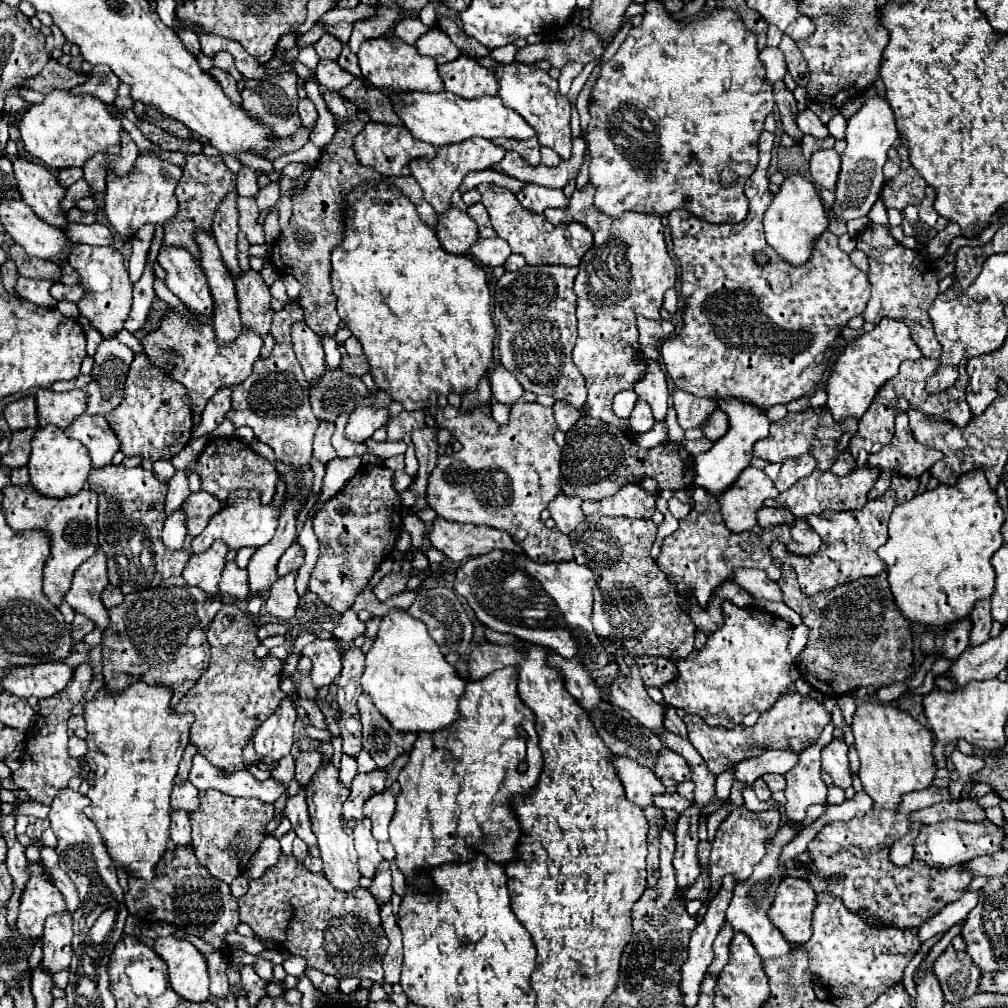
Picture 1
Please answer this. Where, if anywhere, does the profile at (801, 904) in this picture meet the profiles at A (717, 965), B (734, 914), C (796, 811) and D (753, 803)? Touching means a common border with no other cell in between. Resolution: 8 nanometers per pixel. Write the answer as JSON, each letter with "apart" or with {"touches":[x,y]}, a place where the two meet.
{"A":"apart","B":{"touches":[772,922]},"C":"apart","D":"apart"}

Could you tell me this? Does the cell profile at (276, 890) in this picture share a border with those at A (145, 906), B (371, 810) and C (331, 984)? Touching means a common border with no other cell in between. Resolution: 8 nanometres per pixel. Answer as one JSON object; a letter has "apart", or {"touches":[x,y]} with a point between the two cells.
{"A":{"touches":[238,911]},"B":"apart","C":{"touches":[324,973]}}

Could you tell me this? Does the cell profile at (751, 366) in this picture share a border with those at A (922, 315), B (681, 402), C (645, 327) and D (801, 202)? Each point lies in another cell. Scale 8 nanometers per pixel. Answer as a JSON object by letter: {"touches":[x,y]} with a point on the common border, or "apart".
{"A":{"touches":[869,292]},"B":{"touches":[695,395]},"C":{"touches":[662,344]},"D":{"touches":[774,249]}}

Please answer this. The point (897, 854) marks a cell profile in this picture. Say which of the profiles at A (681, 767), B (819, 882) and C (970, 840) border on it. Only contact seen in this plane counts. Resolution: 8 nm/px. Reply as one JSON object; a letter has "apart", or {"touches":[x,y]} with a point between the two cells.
{"A":"apart","B":{"touches":[892,846]},"C":{"touches":[914,840]}}

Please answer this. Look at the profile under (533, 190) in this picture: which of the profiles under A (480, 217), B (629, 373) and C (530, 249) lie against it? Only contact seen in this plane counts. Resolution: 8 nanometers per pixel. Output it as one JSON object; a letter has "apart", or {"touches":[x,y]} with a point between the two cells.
{"A":"apart","B":{"touches":[557,207]},"C":{"touches":[524,208]}}

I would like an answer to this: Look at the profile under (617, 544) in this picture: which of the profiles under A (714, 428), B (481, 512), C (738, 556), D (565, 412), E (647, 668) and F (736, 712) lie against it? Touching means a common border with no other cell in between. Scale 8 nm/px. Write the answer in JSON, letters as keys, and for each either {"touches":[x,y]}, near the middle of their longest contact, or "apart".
{"A":"apart","B":{"touches":[571,546]},"C":{"touches":[669,577]},"D":"apart","E":{"touches":[656,657]},"F":{"touches":[687,657]}}

